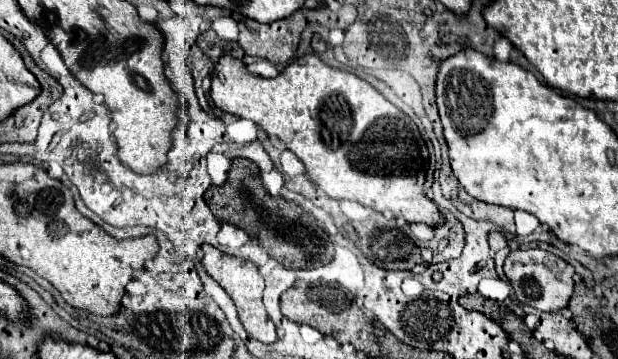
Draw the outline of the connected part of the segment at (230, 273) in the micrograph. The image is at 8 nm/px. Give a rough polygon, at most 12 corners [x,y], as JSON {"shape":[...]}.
{"shape":[[203,245],[205,271],[233,299],[245,331],[277,339],[263,307],[263,275]]}

